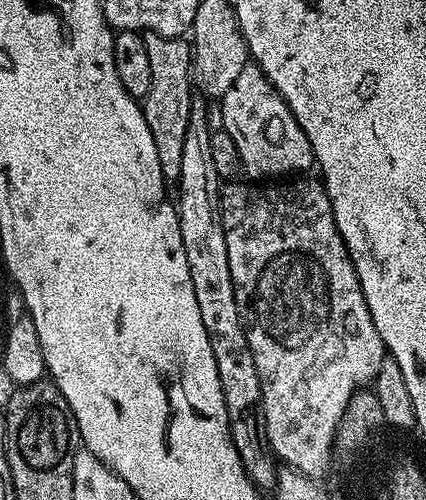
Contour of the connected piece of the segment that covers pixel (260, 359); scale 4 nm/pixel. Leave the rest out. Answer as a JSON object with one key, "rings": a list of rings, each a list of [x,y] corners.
{"rings":[[[299,178],[296,184],[283,184],[279,189],[275,192],[275,204],[271,201],[271,196],[267,192],[262,192],[259,188],[254,188],[251,184],[235,184],[239,182],[227,182],[222,185],[220,194],[219,194],[219,202],[217,205],[217,215],[219,221],[223,223],[223,234],[225,236],[225,250],[229,252],[229,274],[233,280],[233,286],[235,287],[235,297],[237,298],[237,310],[239,311],[239,317],[241,318],[241,322],[243,323],[243,333],[245,334],[245,338],[247,339],[247,346],[251,351],[253,356],[253,366],[257,372],[257,378],[259,379],[259,399],[261,401],[261,415],[263,418],[263,430],[267,437],[267,443],[274,455],[278,457],[280,461],[286,467],[296,468],[301,474],[305,474],[306,476],[310,476],[312,478],[322,477],[322,472],[329,468],[329,465],[332,463],[332,445],[335,442],[335,432],[338,430],[339,419],[341,418],[345,407],[352,396],[353,391],[356,388],[361,388],[367,385],[370,385],[372,381],[375,379],[375,375],[377,374],[377,370],[381,368],[381,362],[385,358],[385,349],[383,346],[383,340],[377,334],[377,330],[373,326],[373,318],[369,314],[369,306],[365,302],[365,298],[363,297],[363,291],[361,290],[361,286],[359,285],[359,279],[357,278],[357,274],[355,273],[355,267],[353,266],[353,262],[347,256],[347,247],[345,246],[345,242],[341,238],[341,234],[337,230],[337,222],[333,218],[333,206],[329,202],[329,194],[325,191],[322,186],[322,183],[318,179],[315,180],[303,180],[307,178]]]}

